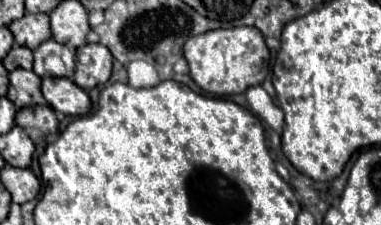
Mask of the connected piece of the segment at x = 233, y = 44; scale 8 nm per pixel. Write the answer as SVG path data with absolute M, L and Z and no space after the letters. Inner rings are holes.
M231 27L231 29L215 29L187 39L183 45L183 55L189 63L189 73L193 81L207 93L225 97L235 93L245 93L247 87L255 83L263 83L267 77L269 65L269 49L265 45L263 35L255 31L255 27Z

